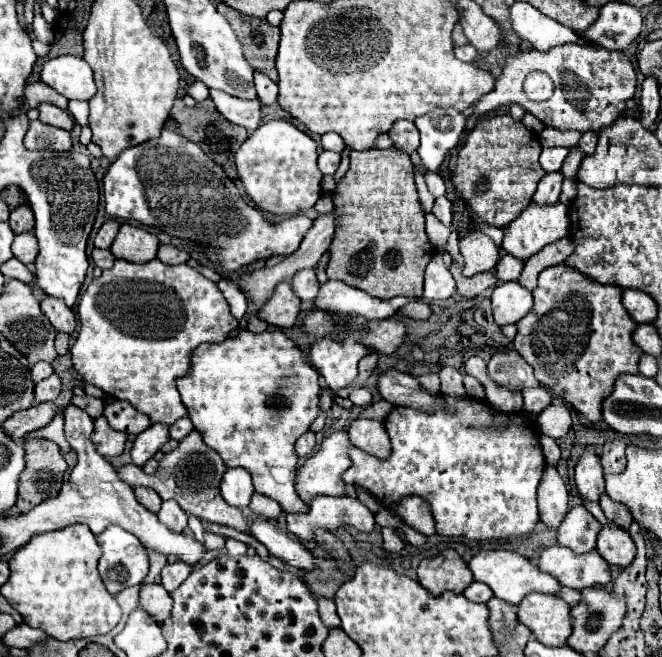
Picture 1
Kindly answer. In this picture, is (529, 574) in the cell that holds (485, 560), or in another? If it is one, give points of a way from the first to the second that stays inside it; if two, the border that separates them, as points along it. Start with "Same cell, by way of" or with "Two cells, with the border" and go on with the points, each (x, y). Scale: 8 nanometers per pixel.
Same cell, by way of (510, 573)

